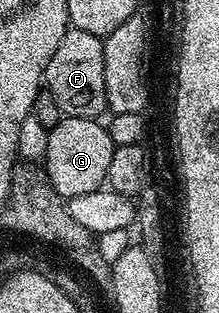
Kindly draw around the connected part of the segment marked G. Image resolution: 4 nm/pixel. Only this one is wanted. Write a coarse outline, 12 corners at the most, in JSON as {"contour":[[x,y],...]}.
{"contour":[[65,116],[42,163],[63,200],[105,184],[115,146],[95,119]]}

